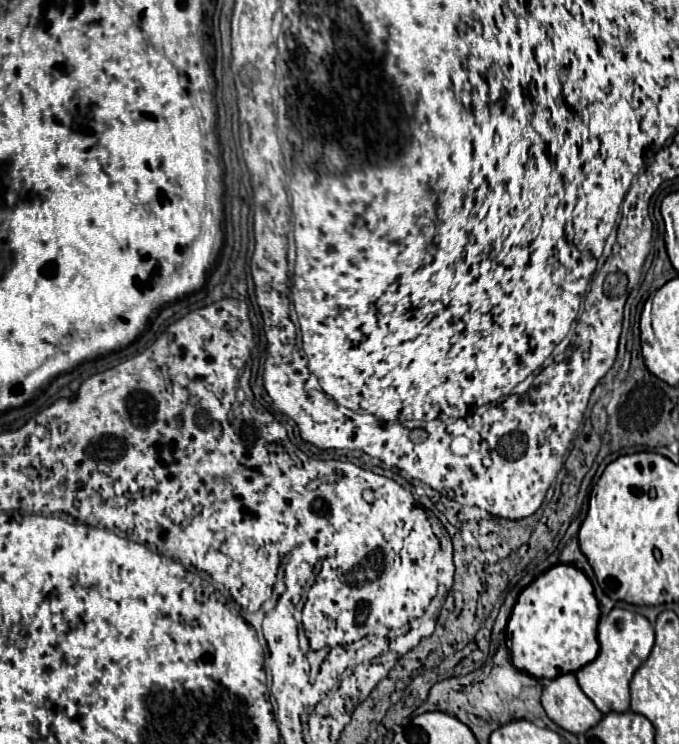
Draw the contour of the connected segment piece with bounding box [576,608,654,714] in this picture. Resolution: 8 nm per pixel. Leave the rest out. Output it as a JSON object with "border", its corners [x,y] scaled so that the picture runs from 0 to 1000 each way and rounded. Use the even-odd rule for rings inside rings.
{"border":[[[901,817],[898,825],[884,831],[881,863],[884,863],[884,876],[878,887],[872,887],[869,892],[863,892],[848,903],[851,919],[887,960],[922,957],[928,952],[925,919],[937,898],[954,884],[963,868],[963,844],[946,825],[919,817]]]}

